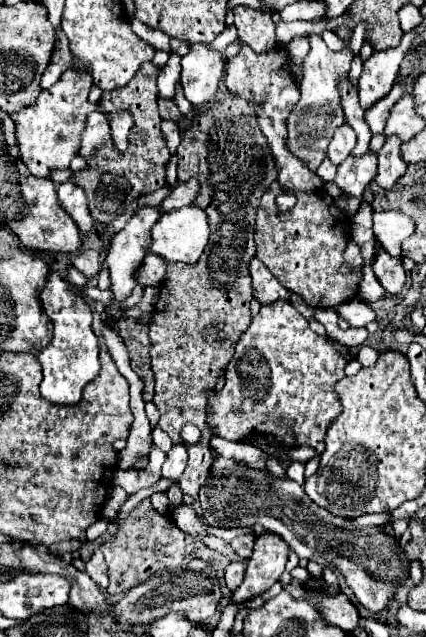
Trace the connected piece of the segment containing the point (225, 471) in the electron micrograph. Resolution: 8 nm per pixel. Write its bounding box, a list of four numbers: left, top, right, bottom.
[199,445,409,613]

